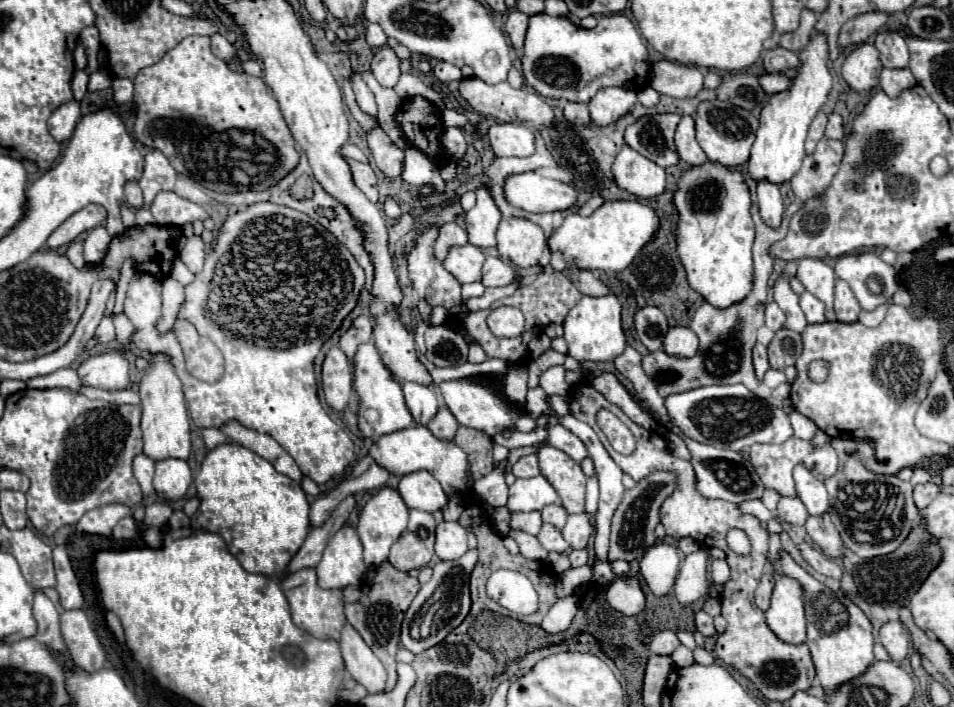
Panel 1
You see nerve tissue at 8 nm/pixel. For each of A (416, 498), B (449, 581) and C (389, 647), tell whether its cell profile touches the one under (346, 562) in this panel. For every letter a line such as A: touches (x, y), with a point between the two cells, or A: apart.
A: apart
B: apart
C: touches (364, 577)

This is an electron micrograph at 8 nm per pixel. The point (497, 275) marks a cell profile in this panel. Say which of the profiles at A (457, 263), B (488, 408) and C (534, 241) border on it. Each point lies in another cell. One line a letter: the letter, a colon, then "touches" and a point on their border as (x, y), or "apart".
A: touches (482, 266)
B: apart
C: touches (508, 261)

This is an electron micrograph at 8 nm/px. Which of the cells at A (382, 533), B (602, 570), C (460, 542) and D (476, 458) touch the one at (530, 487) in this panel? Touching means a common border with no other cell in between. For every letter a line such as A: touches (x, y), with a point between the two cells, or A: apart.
A: apart
B: apart
C: apart
D: apart

